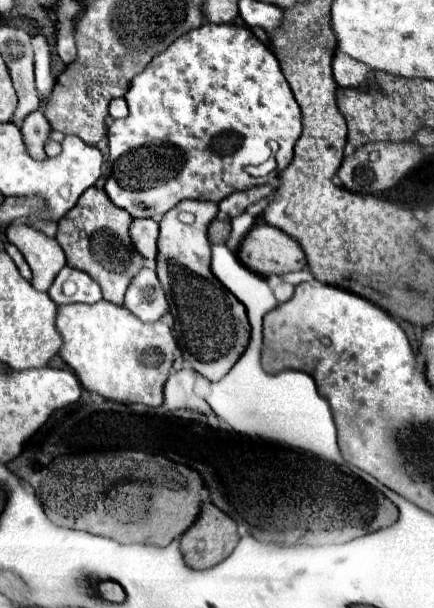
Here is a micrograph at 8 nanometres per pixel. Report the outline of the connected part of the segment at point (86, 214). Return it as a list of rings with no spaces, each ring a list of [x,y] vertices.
[[[88,188],[88,192],[80,196],[76,208],[72,208],[72,212],[68,212],[68,216],[60,220],[58,234],[56,234],[56,240],[66,254],[66,264],[94,278],[102,288],[104,300],[118,306],[124,300],[124,292],[132,276],[136,276],[136,272],[144,266],[142,256],[132,248],[132,242],[128,236],[130,222],[132,222],[132,216],[116,208],[104,190]]]

